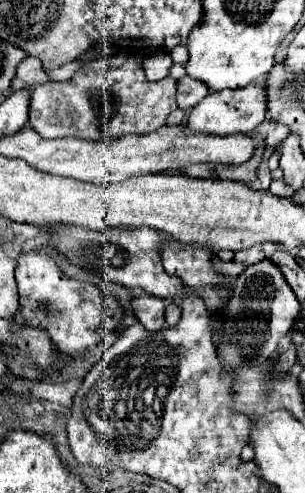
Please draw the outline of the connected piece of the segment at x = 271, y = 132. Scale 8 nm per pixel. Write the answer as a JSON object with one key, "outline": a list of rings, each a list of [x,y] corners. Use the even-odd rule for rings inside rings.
{"outline":[[[272,123],[270,127],[268,127],[268,135],[266,135],[266,141],[264,141],[264,145],[266,145],[266,149],[272,149],[274,145],[278,145],[280,141],[284,141],[286,137],[288,137],[288,127],[286,125],[280,125],[280,123]]]}

